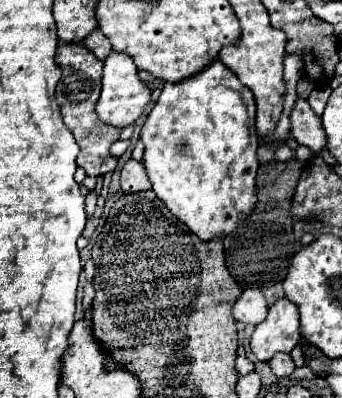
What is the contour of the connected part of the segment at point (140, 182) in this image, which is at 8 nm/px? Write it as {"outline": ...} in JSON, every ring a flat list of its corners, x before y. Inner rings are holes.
{"outline":[[130,159,124,165,124,169,120,173,120,183,122,183,124,193,140,193,140,191,150,191,152,189,150,179,148,179,146,169,144,169,144,163,134,161,134,159]]}

